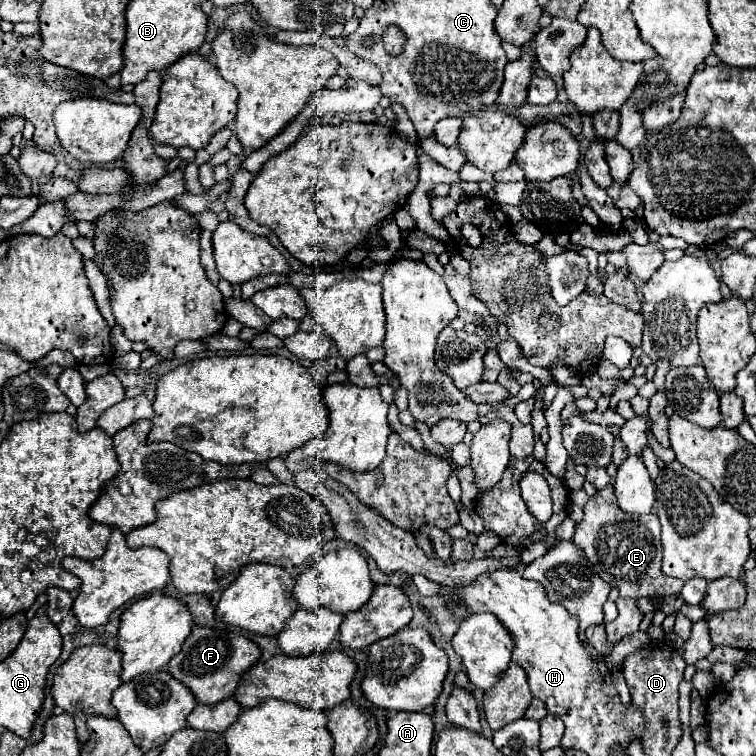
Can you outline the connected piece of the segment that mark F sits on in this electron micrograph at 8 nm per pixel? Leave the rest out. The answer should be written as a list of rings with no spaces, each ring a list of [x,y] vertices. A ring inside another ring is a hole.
[[[193,627],[191,635],[185,639],[181,651],[167,663],[171,677],[179,679],[189,687],[201,705],[215,705],[235,693],[241,673],[245,673],[257,659],[259,647],[233,629],[211,629],[211,627]]]

